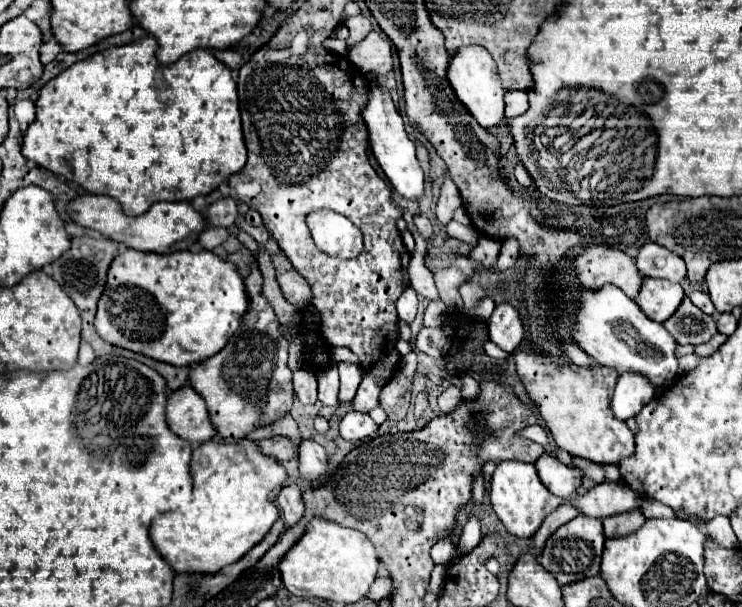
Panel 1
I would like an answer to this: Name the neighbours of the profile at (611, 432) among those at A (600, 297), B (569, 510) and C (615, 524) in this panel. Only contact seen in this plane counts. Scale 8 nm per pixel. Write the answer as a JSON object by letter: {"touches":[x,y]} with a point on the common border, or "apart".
{"A":{"touches":[606,366]},"B":"apart","C":"apart"}

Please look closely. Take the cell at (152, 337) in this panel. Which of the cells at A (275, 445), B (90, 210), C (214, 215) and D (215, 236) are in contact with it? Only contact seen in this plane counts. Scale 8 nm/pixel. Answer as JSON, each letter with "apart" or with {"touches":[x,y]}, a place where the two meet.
{"A":"apart","B":{"touches":[157,252]},"C":"apart","D":{"touches":[205,249]}}

